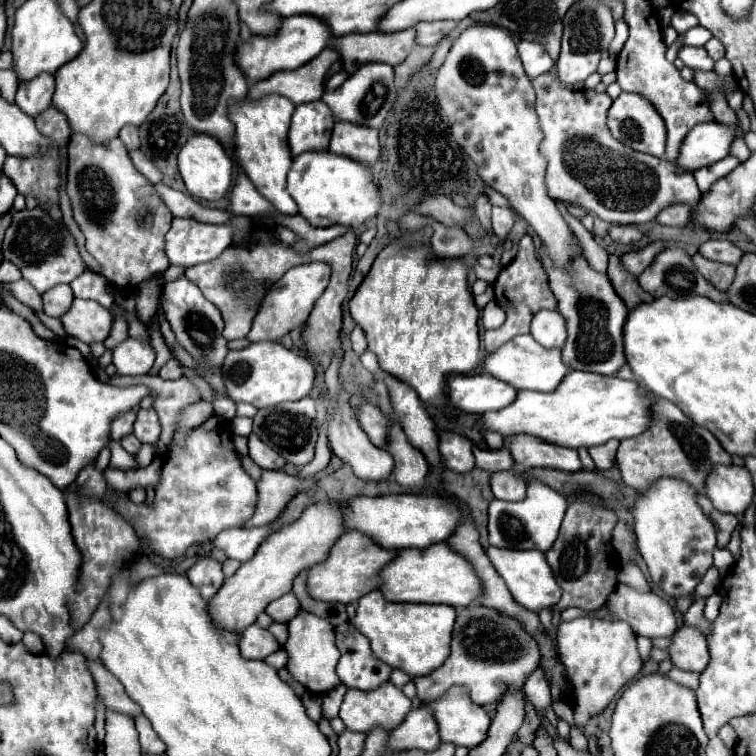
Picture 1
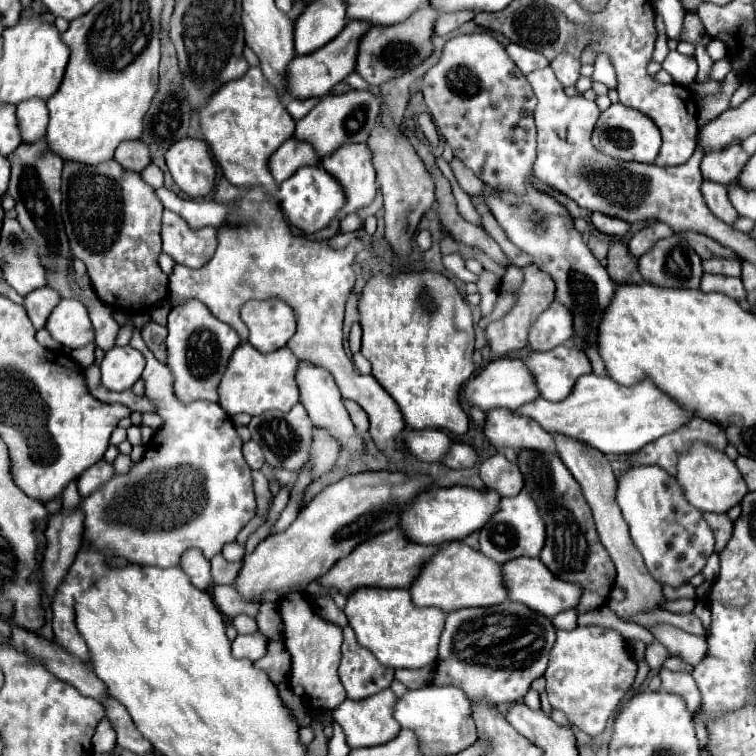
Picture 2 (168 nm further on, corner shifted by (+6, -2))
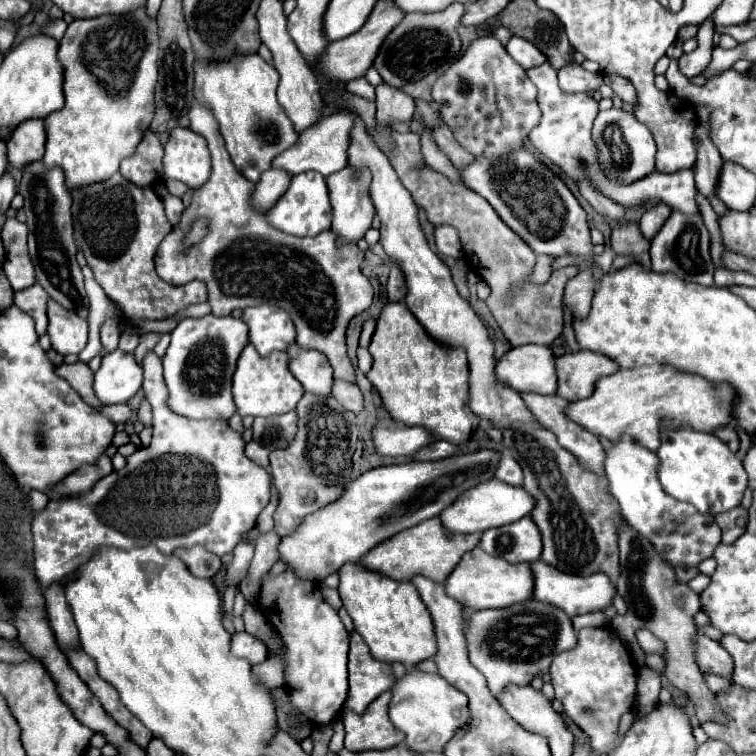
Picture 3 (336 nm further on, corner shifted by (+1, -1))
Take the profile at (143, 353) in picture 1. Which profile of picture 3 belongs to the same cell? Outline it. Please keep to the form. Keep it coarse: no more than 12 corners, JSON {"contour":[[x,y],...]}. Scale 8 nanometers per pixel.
{"contour":[[115,350],[95,372],[103,404],[127,402],[143,382],[133,354]]}

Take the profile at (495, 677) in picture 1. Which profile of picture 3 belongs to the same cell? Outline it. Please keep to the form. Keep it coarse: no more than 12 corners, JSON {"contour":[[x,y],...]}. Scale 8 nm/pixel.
{"contour":[[517,602],[465,620],[491,694],[575,646],[563,610]]}

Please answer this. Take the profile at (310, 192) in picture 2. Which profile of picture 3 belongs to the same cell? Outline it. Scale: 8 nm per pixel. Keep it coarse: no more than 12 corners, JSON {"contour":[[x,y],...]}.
{"contour":[[303,172],[269,210],[285,234],[317,236],[331,226],[325,178]]}

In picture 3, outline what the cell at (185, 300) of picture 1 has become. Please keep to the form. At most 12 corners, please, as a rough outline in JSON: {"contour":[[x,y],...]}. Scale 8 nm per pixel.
{"contour":[[233,316],[183,318],[163,356],[173,412],[235,414],[249,342]]}

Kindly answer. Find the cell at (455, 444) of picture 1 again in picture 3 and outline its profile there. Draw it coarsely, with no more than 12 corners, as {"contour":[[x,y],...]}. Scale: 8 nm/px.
{"contour":[[379,420],[373,442],[379,454],[413,456],[435,442],[423,426]]}

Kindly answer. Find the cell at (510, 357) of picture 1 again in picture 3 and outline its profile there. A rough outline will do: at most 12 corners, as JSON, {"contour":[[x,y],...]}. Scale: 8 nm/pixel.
{"contour":[[591,350],[555,358],[557,396],[587,398],[615,362]]}

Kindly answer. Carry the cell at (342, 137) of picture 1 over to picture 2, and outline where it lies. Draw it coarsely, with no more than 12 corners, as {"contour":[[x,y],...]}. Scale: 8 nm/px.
{"contour":[[366,143],[338,147],[322,167],[346,193],[340,219],[374,201]]}

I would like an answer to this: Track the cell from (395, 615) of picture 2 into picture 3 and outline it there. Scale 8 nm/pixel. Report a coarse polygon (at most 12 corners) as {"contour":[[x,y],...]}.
{"contour":[[345,564],[339,594],[371,656],[417,666],[435,624],[411,582]]}

